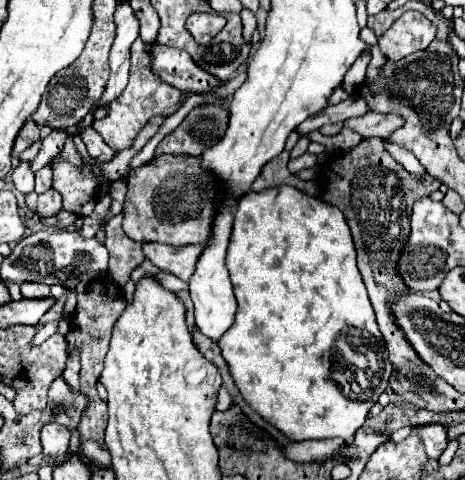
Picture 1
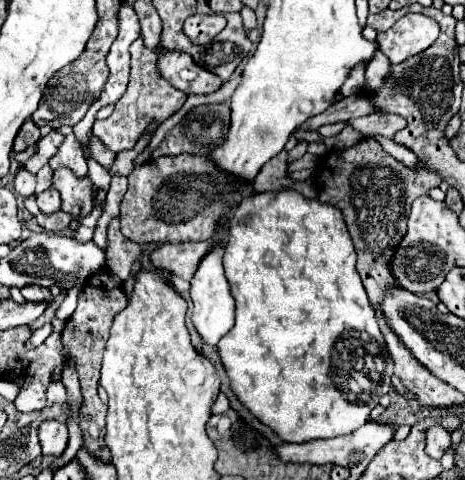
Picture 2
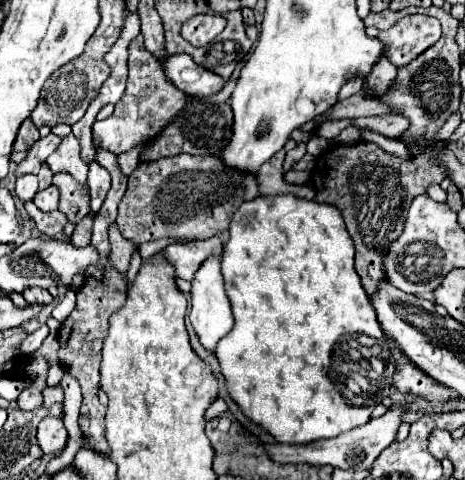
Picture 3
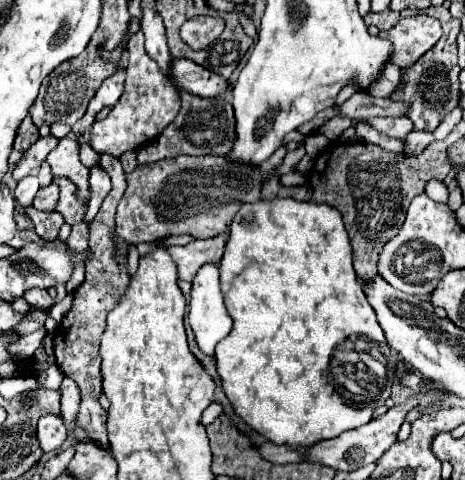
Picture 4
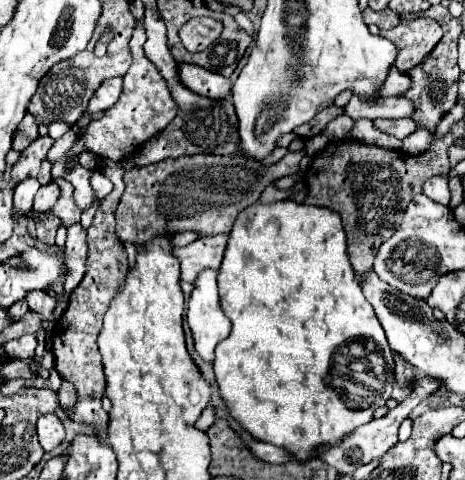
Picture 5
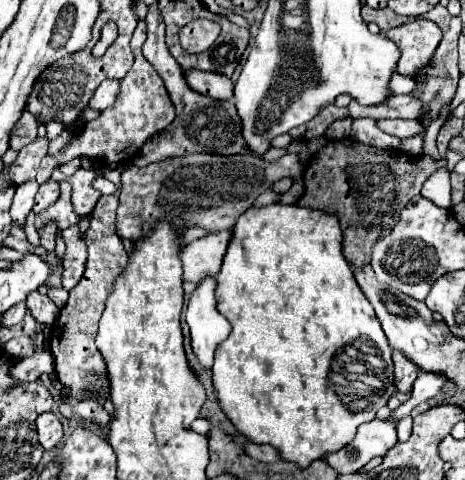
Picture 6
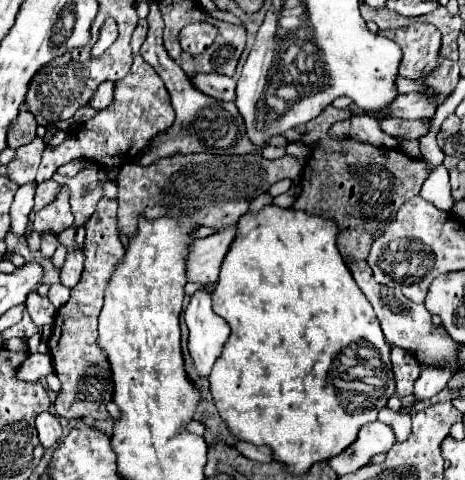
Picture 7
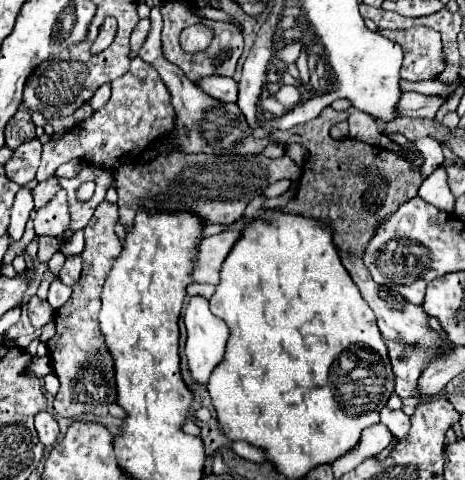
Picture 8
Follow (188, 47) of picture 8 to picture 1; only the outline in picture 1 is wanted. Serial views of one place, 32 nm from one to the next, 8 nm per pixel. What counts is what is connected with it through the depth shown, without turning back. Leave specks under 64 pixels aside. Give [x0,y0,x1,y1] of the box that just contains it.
[188,14,222,44]

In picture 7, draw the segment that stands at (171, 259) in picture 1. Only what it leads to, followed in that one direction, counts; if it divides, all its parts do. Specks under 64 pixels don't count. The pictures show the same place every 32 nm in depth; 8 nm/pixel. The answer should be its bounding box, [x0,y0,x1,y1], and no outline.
[188,227,236,284]

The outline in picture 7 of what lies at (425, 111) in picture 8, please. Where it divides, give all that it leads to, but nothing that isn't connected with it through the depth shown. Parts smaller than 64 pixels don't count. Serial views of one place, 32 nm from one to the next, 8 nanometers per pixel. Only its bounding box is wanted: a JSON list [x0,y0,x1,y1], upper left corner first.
[390,92,436,118]

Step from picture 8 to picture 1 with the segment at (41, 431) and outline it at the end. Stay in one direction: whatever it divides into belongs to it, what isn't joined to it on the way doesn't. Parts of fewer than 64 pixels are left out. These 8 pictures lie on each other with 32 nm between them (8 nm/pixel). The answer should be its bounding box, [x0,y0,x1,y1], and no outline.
[40,422,70,458]

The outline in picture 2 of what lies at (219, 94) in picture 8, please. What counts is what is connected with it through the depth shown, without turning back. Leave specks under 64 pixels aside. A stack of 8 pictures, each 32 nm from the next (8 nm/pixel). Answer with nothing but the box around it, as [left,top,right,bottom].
[158,48,224,94]

